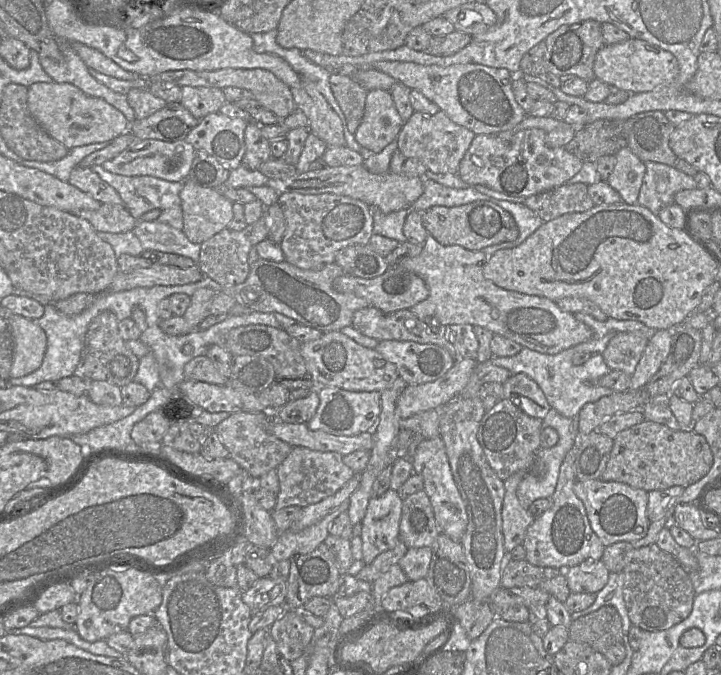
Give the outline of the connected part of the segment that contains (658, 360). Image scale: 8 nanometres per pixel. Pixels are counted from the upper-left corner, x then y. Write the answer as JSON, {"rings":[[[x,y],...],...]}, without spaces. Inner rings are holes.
{"rings":[[[656,330],[648,340],[642,357],[630,378],[630,390],[643,388],[666,360],[671,347],[669,330]]]}

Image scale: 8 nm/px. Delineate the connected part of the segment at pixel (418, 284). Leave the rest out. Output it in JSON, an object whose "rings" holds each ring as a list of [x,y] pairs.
{"rings":[[[402,266],[389,267],[387,271],[374,279],[362,279],[350,275],[335,278],[333,288],[340,293],[352,293],[366,299],[371,306],[385,313],[392,313],[403,309],[410,309],[417,303],[425,300],[429,295],[425,282],[416,274]]]}

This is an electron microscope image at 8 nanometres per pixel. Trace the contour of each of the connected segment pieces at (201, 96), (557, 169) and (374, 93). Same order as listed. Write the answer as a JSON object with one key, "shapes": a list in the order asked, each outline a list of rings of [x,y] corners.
{"shapes":[[[[181,87],[180,104],[199,121],[210,113],[219,112],[226,103],[223,90],[213,87]]],[[[539,128],[517,131],[508,142],[495,135],[476,135],[459,165],[458,176],[470,187],[482,185],[522,198],[564,185],[580,171],[583,162],[564,147],[547,146],[546,135]]],[[[374,89],[367,92],[362,121],[354,137],[362,148],[377,154],[398,137],[403,125],[390,92]]]]}

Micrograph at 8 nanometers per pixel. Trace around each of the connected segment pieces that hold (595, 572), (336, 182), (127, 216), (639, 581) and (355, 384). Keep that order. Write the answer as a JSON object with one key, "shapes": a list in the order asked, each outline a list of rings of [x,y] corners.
{"shapes":[[[[599,560],[595,565],[586,565],[583,561],[580,565],[565,568],[561,574],[565,575],[571,592],[597,594],[608,582],[609,573]]],[[[359,165],[325,167],[321,170],[297,174],[285,180],[269,179],[268,187],[274,189],[278,193],[278,196],[284,193],[297,193],[302,195],[319,195],[329,193],[339,196],[348,196],[366,203],[371,209],[378,209],[382,213],[388,214],[402,209],[411,209],[413,203],[423,194],[423,181],[424,178],[406,177],[395,174],[391,171],[387,171],[382,174],[374,174],[369,172],[363,165]]],[[[102,203],[96,210],[81,210],[77,217],[87,220],[96,232],[133,232],[136,220],[123,205]]],[[[656,543],[628,551],[623,573],[623,598],[633,625],[644,631],[663,631],[690,615],[696,594],[689,573]]],[[[341,331],[323,332],[320,338],[300,345],[314,388],[337,387],[356,392],[382,392],[398,379],[396,366],[375,349],[359,345]]]]}

